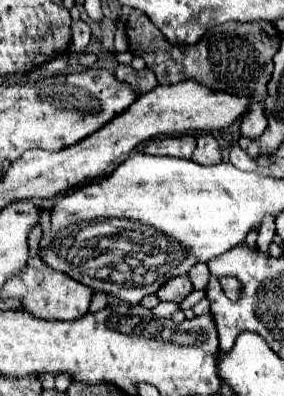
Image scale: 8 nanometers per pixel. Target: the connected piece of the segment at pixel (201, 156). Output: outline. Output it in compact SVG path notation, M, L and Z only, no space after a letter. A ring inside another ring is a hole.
M200 133L196 137L196 151L192 155L192 161L198 165L216 165L222 161L220 145L212 133Z

